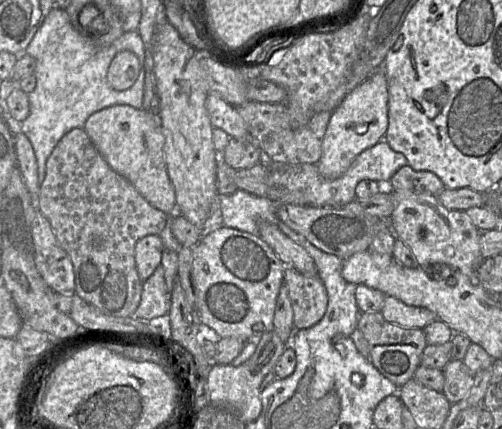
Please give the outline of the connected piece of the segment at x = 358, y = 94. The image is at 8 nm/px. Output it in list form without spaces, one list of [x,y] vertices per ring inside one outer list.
[[[382,68],[358,85],[332,112],[322,142],[317,168],[322,177],[333,180],[342,176],[364,150],[381,141],[388,127],[388,85]]]

